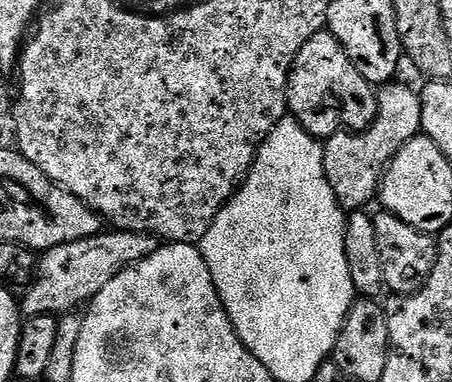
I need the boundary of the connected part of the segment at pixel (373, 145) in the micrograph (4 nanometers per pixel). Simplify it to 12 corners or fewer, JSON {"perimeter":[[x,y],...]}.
{"perimeter":[[392,82],[363,132],[323,144],[344,210],[378,197],[393,158],[422,133],[419,92]]}

